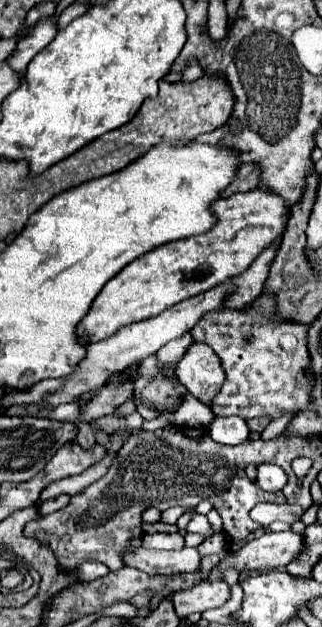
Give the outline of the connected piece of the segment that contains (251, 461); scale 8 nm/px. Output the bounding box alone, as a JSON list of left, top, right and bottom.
[24,427,270,571]

